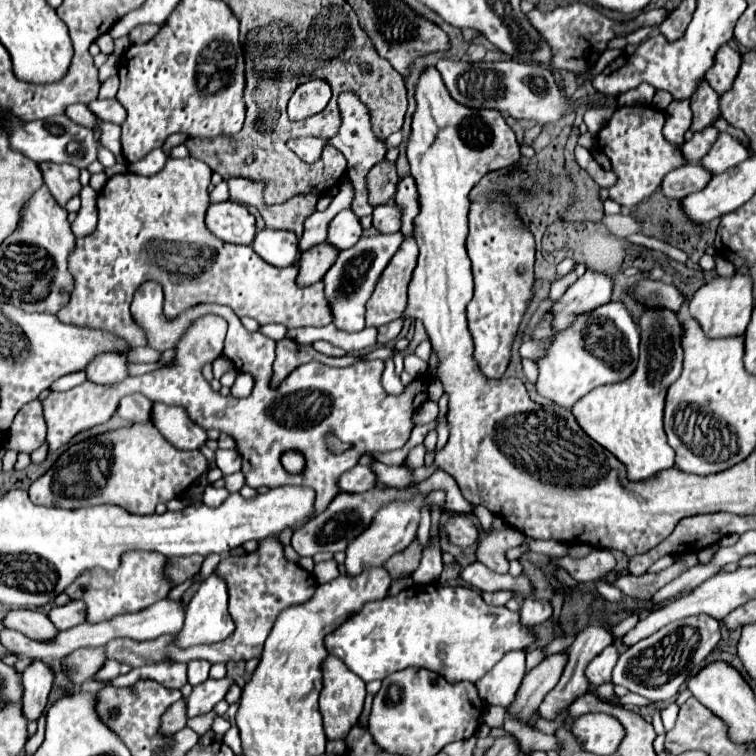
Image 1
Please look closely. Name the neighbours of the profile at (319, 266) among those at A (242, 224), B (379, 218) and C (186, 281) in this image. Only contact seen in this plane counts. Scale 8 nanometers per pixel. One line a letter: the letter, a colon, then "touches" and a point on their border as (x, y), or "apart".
A: apart
B: apart
C: touches (303, 286)

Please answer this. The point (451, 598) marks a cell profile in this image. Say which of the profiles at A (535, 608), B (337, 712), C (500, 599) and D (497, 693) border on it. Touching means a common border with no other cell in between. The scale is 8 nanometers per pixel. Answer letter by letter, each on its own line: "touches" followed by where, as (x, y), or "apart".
A: touches (520, 622)
B: touches (347, 667)
C: touches (490, 604)
D: touches (498, 661)

